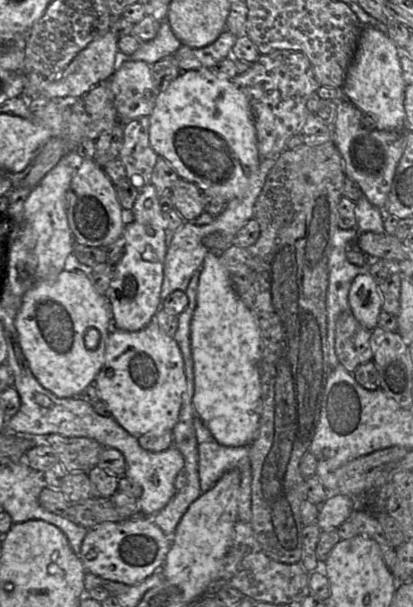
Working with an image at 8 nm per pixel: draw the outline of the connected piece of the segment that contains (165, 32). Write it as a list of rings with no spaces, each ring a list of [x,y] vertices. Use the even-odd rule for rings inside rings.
[[[167,20],[161,22],[159,31],[155,38],[142,42],[140,47],[129,57],[121,57],[133,61],[144,61],[152,66],[157,61],[173,55],[182,43],[172,32]]]

